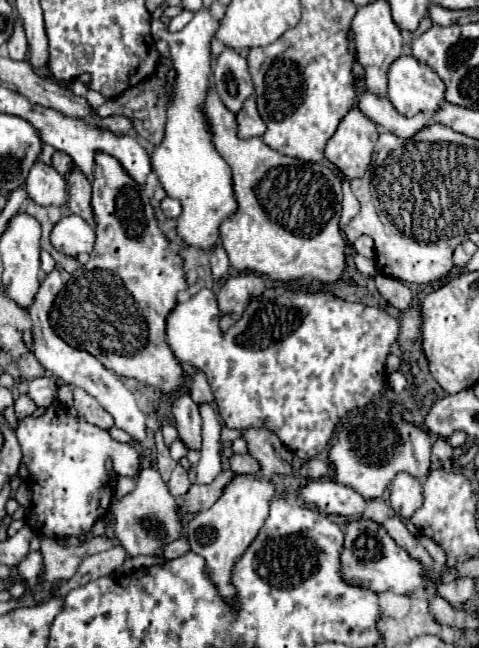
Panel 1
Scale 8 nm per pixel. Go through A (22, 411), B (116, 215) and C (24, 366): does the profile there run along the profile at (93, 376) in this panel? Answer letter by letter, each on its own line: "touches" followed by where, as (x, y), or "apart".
A: apart
B: touches (76, 347)
C: touches (39, 361)

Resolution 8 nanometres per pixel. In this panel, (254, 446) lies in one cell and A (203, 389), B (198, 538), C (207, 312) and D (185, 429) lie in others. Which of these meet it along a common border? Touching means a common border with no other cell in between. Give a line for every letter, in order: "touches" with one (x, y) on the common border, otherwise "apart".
A: apart
B: touches (264, 475)
C: touches (264, 428)
D: apart

